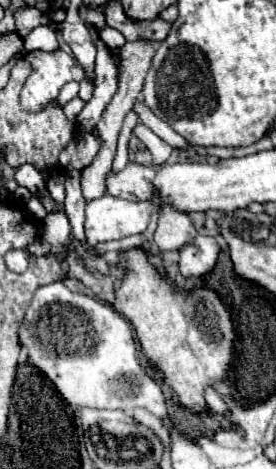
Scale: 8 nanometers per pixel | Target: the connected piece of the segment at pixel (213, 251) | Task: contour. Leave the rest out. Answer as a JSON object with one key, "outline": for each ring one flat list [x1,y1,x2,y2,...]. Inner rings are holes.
{"outline":[[197,235,191,243,181,249,179,271,183,277,199,277,215,267,219,255,219,245,209,235]]}

